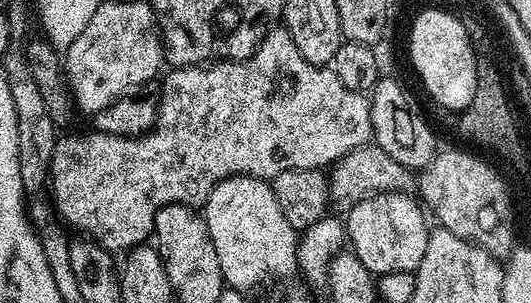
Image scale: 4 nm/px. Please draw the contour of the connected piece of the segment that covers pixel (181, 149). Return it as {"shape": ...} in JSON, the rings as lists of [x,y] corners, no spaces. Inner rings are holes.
{"shape":[[[276,26],[269,30],[264,36],[263,42],[258,46],[258,50],[249,60],[213,62],[207,66],[194,68],[172,68],[169,73],[168,77],[166,77],[167,75],[163,77],[164,85],[161,86],[160,92],[158,91],[160,109],[156,115],[156,125],[151,132],[142,136],[111,136],[105,132],[88,130],[85,136],[61,135],[54,146],[54,158],[48,171],[48,179],[50,181],[50,203],[55,215],[63,223],[65,220],[74,231],[80,232],[76,234],[100,245],[111,254],[118,254],[120,251],[123,253],[125,250],[143,245],[147,241],[144,239],[147,236],[149,239],[153,235],[154,218],[160,208],[165,208],[167,204],[184,204],[187,208],[199,209],[207,202],[213,186],[226,178],[253,176],[259,180],[271,182],[275,176],[286,170],[302,170],[303,168],[324,170],[356,148],[363,148],[372,140],[372,123],[368,109],[369,97],[362,92],[346,90],[346,86],[342,86],[342,82],[338,82],[331,67],[306,62],[298,54],[298,48],[294,46],[294,38],[290,38],[287,28],[283,26]]]}

